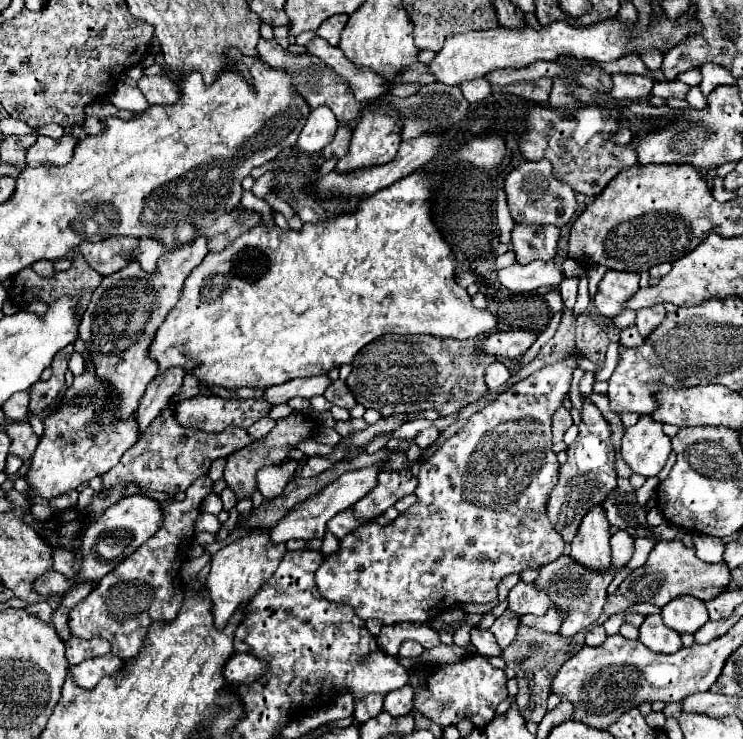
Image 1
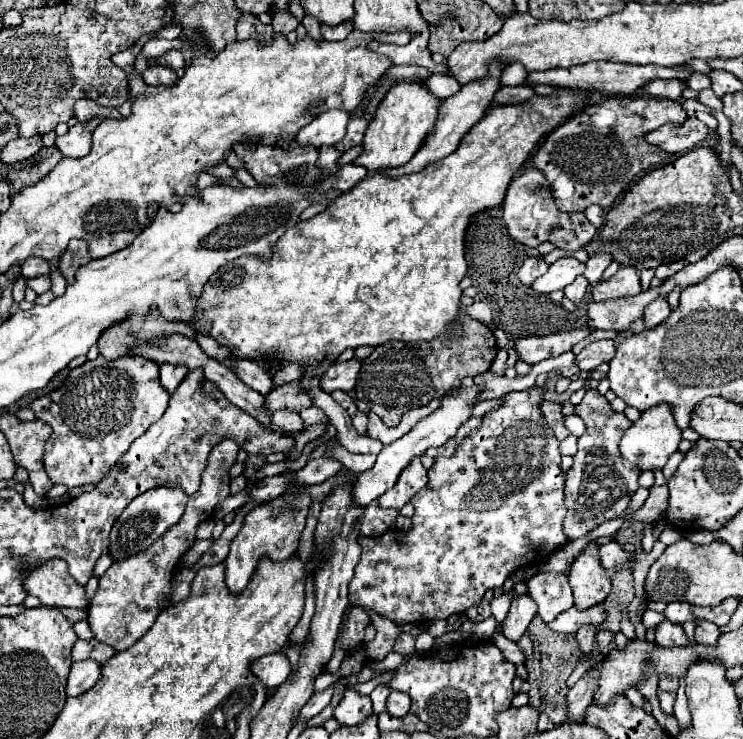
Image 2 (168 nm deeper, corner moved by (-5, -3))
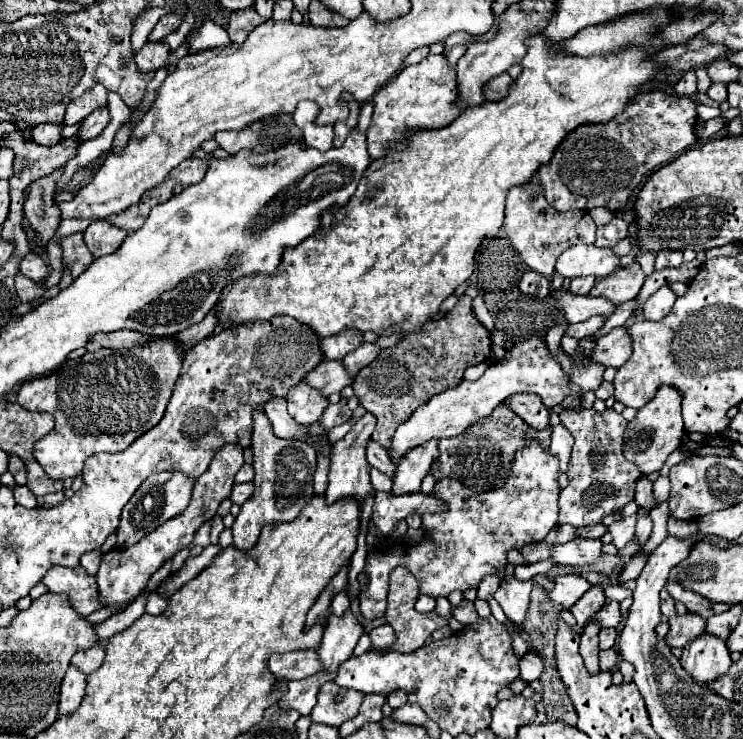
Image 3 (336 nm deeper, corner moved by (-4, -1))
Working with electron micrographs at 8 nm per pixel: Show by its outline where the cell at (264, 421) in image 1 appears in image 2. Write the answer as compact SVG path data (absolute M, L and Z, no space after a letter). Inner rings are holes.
M276 410L272 414L272 424L276 424L282 432L300 432L304 430L304 422L298 412L294 410Z

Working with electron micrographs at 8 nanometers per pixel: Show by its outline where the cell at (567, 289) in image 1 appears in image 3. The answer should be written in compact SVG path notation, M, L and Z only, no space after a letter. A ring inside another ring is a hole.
M583 276L583 278L573 278L569 290L573 294L589 294L589 290L595 286L597 278L595 276Z

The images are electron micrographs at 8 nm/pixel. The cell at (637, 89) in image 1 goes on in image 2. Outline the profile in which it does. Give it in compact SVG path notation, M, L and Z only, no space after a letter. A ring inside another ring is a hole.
M652 80L642 90L656 98L678 100L682 96L684 88L686 88L686 82L682 82L682 80Z

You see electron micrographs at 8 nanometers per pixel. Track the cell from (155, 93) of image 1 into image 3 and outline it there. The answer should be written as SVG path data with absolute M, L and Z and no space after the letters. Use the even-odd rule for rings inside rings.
M147 42L141 52L137 52L135 62L141 72L155 72L165 66L169 56L169 46L163 42Z

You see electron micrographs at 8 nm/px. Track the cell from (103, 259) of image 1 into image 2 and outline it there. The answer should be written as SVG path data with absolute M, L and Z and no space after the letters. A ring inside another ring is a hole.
M130 230L114 232L114 234L106 236L106 238L94 238L94 240L90 240L90 256L92 258L104 258L108 254L114 254L114 252L126 248L134 238L136 236Z

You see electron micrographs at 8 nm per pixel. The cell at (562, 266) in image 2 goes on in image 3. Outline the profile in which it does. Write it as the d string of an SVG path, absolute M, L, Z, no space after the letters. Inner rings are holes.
M579 244L565 250L555 264L555 272L563 278L575 276L609 276L619 266L619 258L609 248L597 248L589 244Z

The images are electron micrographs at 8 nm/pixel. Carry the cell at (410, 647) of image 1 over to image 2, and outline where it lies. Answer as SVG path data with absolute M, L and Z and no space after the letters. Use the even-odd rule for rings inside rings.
M400 634L394 642L394 652L402 654L402 656L414 654L414 636L412 634Z

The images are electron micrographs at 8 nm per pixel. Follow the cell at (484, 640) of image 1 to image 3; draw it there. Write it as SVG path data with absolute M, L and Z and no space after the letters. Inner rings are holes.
M527 652L523 658L519 658L519 668L521 668L521 680L525 682L533 682L533 680L539 680L541 672L543 672L543 664L541 664L541 658L533 652Z

